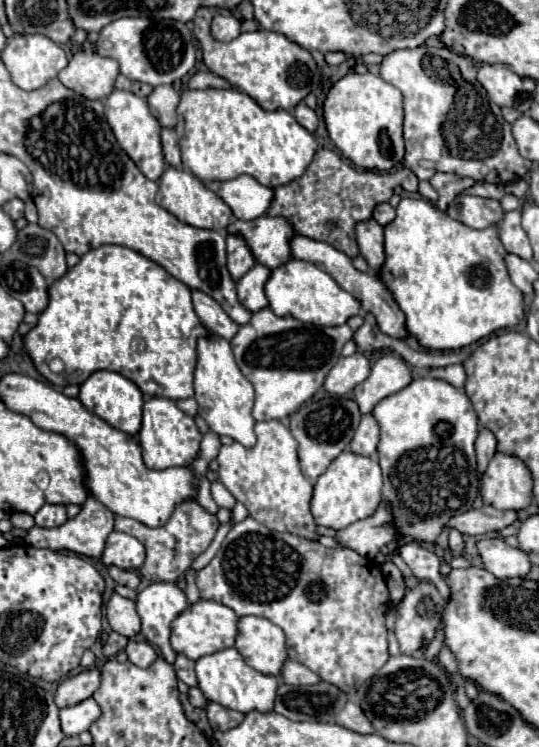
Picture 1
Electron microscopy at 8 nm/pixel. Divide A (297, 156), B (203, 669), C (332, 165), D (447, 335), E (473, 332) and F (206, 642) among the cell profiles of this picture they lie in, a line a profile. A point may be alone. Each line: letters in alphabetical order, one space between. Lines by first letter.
A
B
C
D E
F

